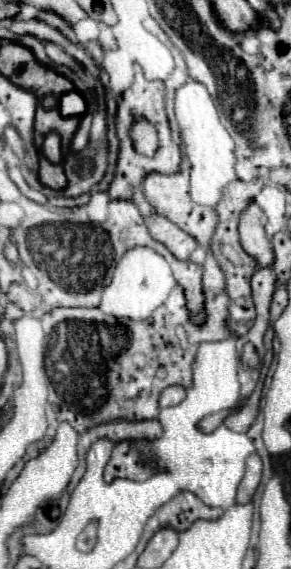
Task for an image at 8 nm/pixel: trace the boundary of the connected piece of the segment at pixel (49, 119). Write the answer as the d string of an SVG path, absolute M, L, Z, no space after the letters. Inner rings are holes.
M38 110L34 130L76 130L80 118L64 118L58 110Z

